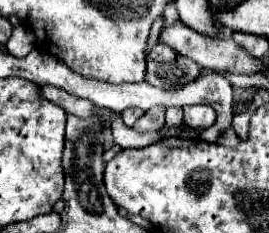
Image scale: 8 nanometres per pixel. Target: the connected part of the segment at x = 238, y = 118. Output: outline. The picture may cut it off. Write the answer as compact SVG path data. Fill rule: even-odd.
M234 114L234 118L232 118L232 128L236 130L236 134L240 136L240 140L246 140L246 136L248 136L248 120L250 118L250 114Z

